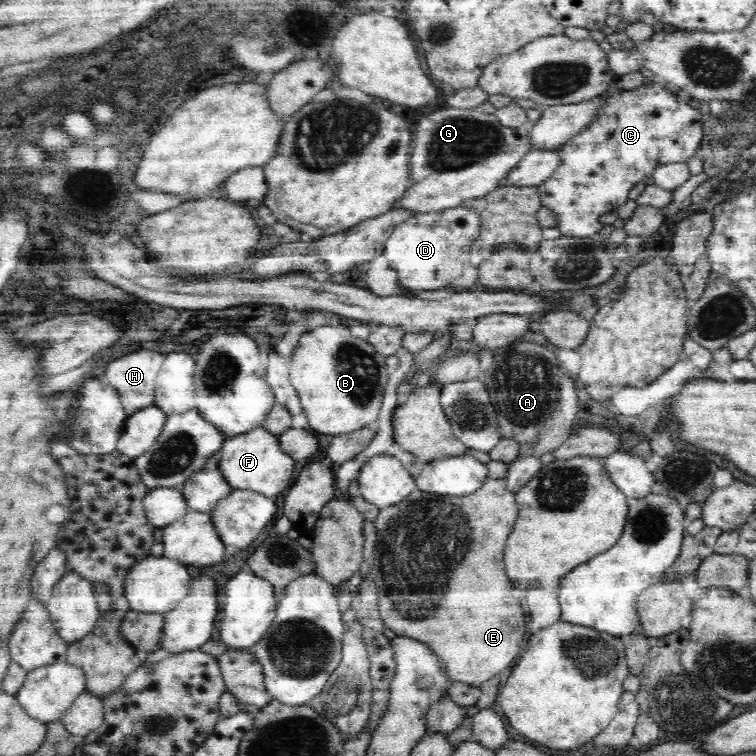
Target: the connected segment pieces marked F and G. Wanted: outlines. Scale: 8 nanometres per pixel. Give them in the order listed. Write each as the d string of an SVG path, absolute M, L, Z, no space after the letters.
M256 427L244 434L227 438L220 451L220 470L233 489L252 490L275 498L284 488L288 488L290 478L294 476L295 460L282 451L278 435L264 427Z
M444 108L422 118L416 126L416 140L413 142L409 161L412 178L408 190L394 204L394 207L413 212L414 215L426 212L440 212L463 204L471 198L480 198L501 186L504 177L532 150L529 141L530 125L508 128L500 125L495 114L485 114L472 109Z

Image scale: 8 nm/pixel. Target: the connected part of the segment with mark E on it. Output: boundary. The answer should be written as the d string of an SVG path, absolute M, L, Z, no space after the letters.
M488 476L478 490L466 496L455 497L429 493L416 488L397 505L380 509L378 518L375 520L378 549L376 550L377 557L372 566L371 577L379 590L379 611L384 625L394 631L396 636L414 638L428 645L442 659L444 669L446 669L448 679L451 682L466 683L478 687L489 678L500 674L504 668L508 668L516 660L516 656L520 654L520 644L524 640L526 620L524 620L524 612L522 612L520 604L514 602L512 596L510 596L512 586L510 586L508 576L504 574L504 564L502 564L506 538L512 532L512 526L516 522L518 513L518 503L516 503L515 494L512 491L508 491L507 477L497 479Z

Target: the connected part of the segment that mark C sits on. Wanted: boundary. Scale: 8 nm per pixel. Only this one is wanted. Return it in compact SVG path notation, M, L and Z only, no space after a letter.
M652 82L608 96L592 126L575 134L559 147L562 153L560 166L548 180L537 186L542 206L556 213L556 228L562 235L570 238L593 238L604 244L606 240L603 241L598 235L604 226L598 218L602 214L618 210L628 200L634 184L650 178L658 166L688 162L707 139L702 121L702 114L698 109L676 98L675 92L669 87L661 87Z

